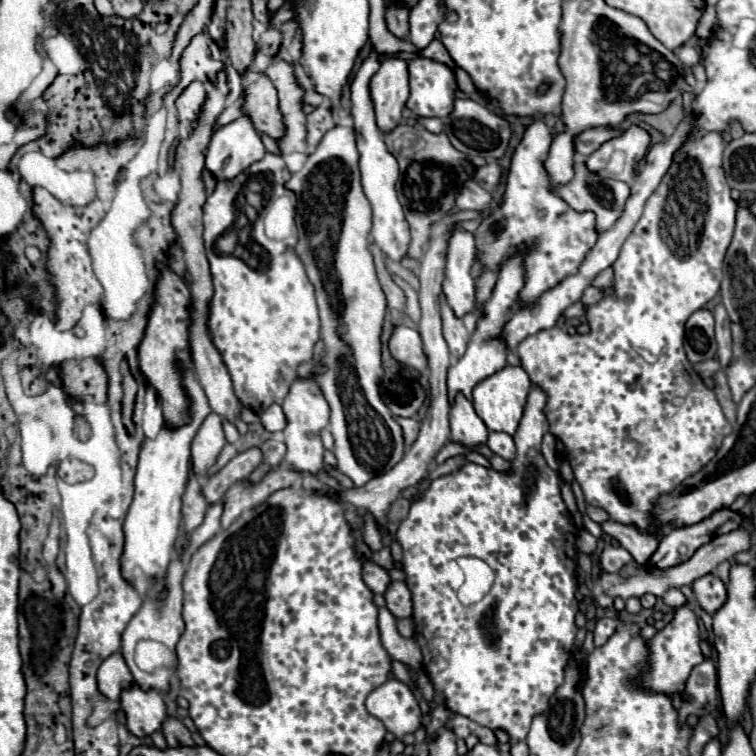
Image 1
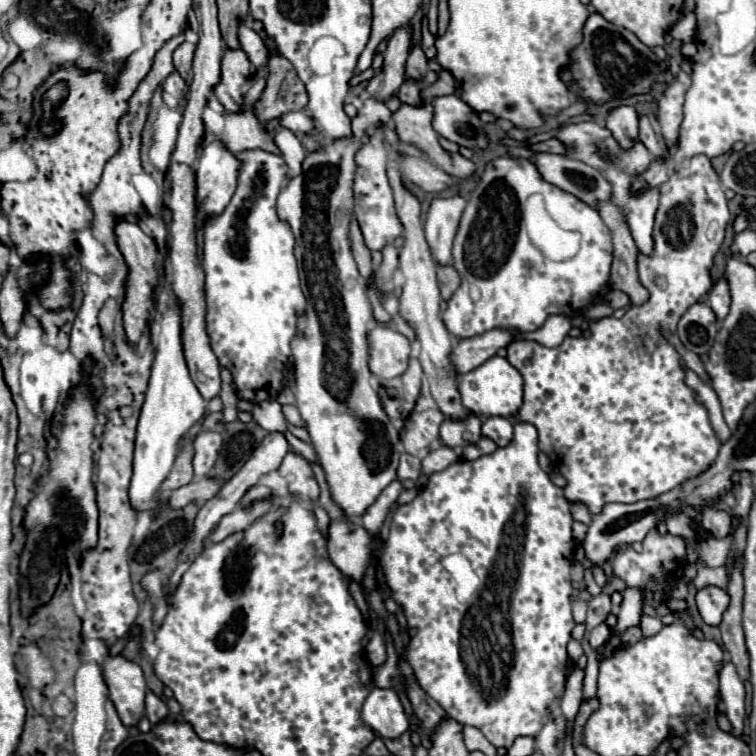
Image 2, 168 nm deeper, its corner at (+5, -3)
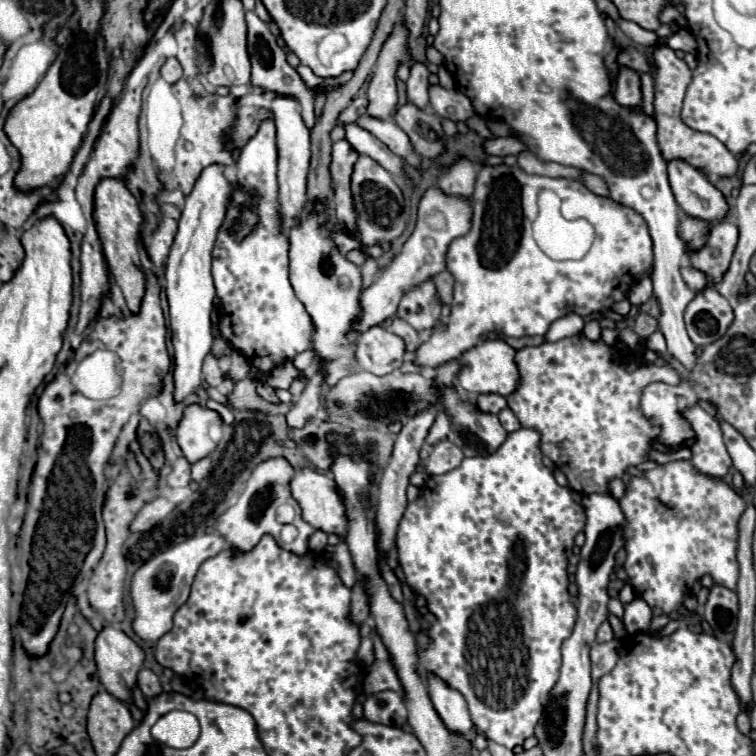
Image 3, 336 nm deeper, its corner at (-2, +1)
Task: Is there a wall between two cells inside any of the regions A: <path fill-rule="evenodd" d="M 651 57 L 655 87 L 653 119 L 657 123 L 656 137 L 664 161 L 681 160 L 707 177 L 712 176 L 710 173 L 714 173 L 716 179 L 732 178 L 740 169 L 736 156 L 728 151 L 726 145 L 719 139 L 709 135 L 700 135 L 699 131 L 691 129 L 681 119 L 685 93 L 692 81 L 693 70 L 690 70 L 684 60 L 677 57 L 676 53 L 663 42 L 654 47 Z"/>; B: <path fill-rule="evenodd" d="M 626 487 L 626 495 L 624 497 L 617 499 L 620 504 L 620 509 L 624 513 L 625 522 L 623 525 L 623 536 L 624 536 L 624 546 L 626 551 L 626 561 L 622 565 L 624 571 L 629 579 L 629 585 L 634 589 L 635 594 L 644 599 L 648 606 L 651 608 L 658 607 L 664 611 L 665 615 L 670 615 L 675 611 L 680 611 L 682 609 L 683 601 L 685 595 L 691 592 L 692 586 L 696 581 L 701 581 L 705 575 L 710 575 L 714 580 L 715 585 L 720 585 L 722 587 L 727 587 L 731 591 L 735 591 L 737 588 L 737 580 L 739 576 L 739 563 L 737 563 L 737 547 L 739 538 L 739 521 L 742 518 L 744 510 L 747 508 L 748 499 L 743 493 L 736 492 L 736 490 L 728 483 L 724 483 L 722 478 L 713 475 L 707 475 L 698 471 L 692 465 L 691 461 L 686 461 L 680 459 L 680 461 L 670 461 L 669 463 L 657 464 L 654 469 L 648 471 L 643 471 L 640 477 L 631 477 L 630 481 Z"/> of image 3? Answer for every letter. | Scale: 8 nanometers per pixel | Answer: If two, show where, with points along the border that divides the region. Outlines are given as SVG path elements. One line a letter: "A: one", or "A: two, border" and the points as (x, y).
A: one
B: one

